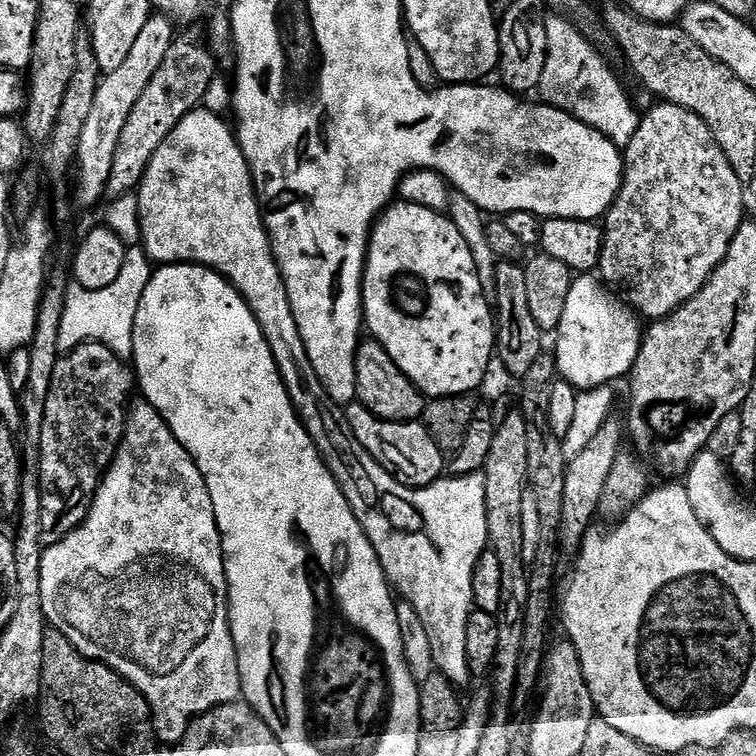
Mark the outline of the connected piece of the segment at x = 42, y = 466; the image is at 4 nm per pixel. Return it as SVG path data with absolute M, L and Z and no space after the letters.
M93 342L79 344L72 351L59 357L57 368L54 370L52 388L49 390L49 397L46 398L45 402L44 426L41 428L41 434L38 437L38 443L40 443L40 464L38 464L38 471L41 494L41 538L45 545L57 544L59 540L66 538L87 518L89 510L92 509L92 500L104 480L104 473L108 471L108 467L112 464L112 459L116 457L117 448L120 447L120 443L124 440L124 425L128 422L130 401L133 399L133 397L131 398L132 388L134 392L133 369L129 367L124 358L119 357L114 350L104 344Z

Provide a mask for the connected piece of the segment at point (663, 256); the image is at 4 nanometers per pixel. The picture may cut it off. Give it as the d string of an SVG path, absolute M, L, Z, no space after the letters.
M660 102L657 105L657 108L652 108L648 113L646 111L643 113L634 138L627 140L626 147L623 149L624 184L620 187L619 195L616 196L615 202L613 202L612 207L608 209L602 220L603 248L598 267L599 275L602 277L604 284L623 293L627 303L641 317L649 316L649 321L652 322L663 320L664 317L672 315L677 308L681 308L685 302L690 298L694 298L703 290L705 284L712 277L712 273L716 271L716 267L726 258L726 254L732 245L732 239L738 234L740 225L745 223L746 220L745 181L736 173L736 168L724 152L724 146L717 140L712 127L698 113L686 110L677 104Z

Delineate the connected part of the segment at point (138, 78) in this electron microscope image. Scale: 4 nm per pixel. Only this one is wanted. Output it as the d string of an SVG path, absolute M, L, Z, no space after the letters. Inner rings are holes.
M156 14L149 17L146 26L143 27L142 32L135 40L134 46L131 47L126 61L123 62L118 70L107 73L101 79L90 116L85 120L83 132L81 132L76 155L76 171L78 170L80 174L78 178L78 198L84 205L92 206L98 200L101 201L105 197L107 182L113 171L114 156L116 156L124 126L126 126L134 106L136 106L138 100L144 94L146 88L148 88L152 78L154 78L154 74L159 71L166 58L166 54L168 54L171 46L175 43L176 35L174 35L174 28L176 29L175 23L165 15Z

